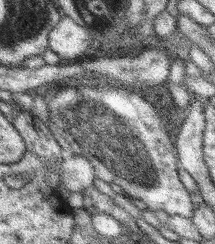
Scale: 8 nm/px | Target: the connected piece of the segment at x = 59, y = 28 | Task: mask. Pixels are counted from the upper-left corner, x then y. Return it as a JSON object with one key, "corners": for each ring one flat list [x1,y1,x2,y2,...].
{"corners":[[62,16,48,32,48,50,54,52,61,63,73,62,89,56,93,51,92,40,71,18]]}

